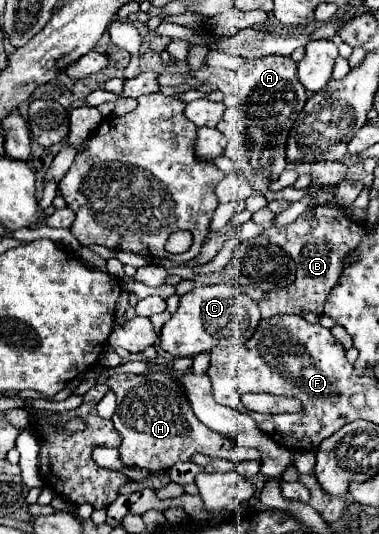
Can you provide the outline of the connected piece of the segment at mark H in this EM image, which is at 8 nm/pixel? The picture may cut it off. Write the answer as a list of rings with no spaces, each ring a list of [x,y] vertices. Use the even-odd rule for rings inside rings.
[[[167,370],[153,374],[115,374],[107,380],[109,390],[117,396],[117,410],[113,414],[113,426],[121,436],[119,458],[125,466],[139,466],[151,472],[169,470],[177,460],[189,460],[201,452],[209,458],[227,458],[231,462],[259,460],[259,452],[231,444],[227,436],[211,432],[193,414],[185,394],[177,390],[177,380]]]

